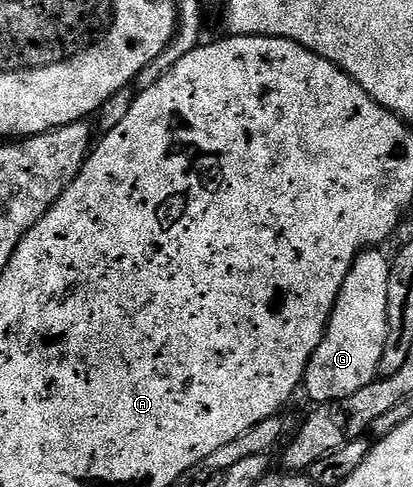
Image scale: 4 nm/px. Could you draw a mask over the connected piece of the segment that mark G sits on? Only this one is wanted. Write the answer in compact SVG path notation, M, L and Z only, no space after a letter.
M362 250L355 258L347 278L337 295L333 312L329 315L329 325L325 328L325 337L319 342L313 357L305 371L303 392L313 399L314 405L335 402L363 390L363 386L378 379L383 358L383 346L387 342L387 278L389 277L390 257L381 250Z

